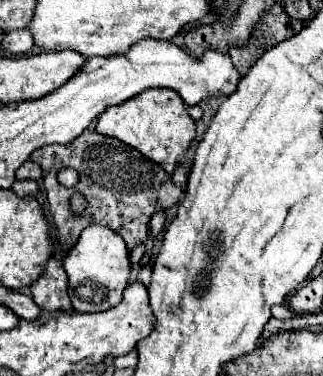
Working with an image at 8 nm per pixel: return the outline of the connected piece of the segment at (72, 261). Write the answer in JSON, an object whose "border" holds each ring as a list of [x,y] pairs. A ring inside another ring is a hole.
{"border":[[[89,224],[75,248],[63,260],[63,268],[69,276],[69,298],[77,312],[103,312],[117,306],[123,300],[123,290],[131,274],[131,250],[123,238],[107,226]]]}

